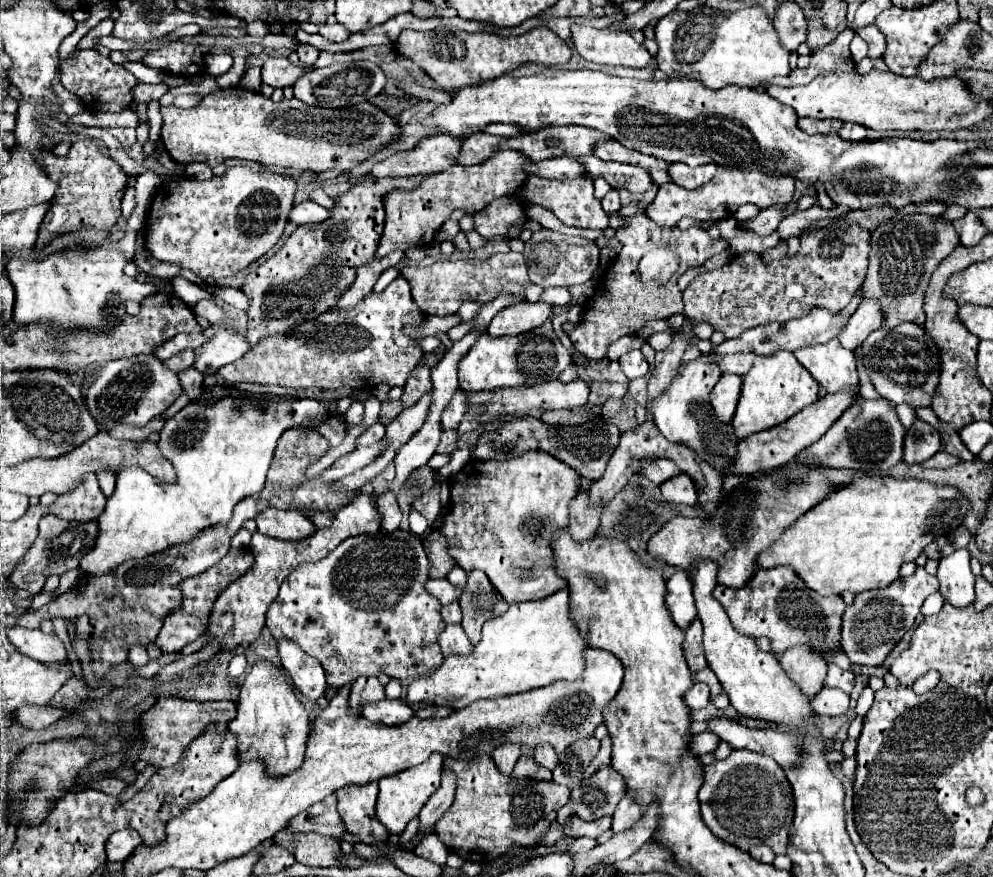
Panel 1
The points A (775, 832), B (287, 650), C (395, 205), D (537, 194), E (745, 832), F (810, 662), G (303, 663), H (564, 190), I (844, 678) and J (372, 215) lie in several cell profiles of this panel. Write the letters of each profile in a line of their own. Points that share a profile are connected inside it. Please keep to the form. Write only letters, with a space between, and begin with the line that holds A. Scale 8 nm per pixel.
A E
B G
C
D H
F
I
J

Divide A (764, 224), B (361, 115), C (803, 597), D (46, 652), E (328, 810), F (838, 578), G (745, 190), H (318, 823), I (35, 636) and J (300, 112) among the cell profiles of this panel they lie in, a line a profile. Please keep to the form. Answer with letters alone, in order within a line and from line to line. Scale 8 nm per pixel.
A
B J
C
D I
E H
F
G

